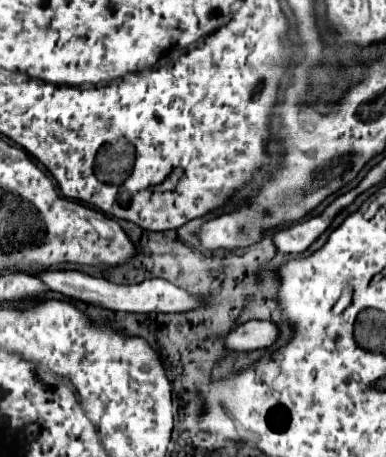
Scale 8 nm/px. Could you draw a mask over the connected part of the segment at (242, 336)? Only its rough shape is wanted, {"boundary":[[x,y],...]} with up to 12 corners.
{"boundary":[[248,321],[234,327],[226,347],[268,349],[278,339],[274,321]]}

